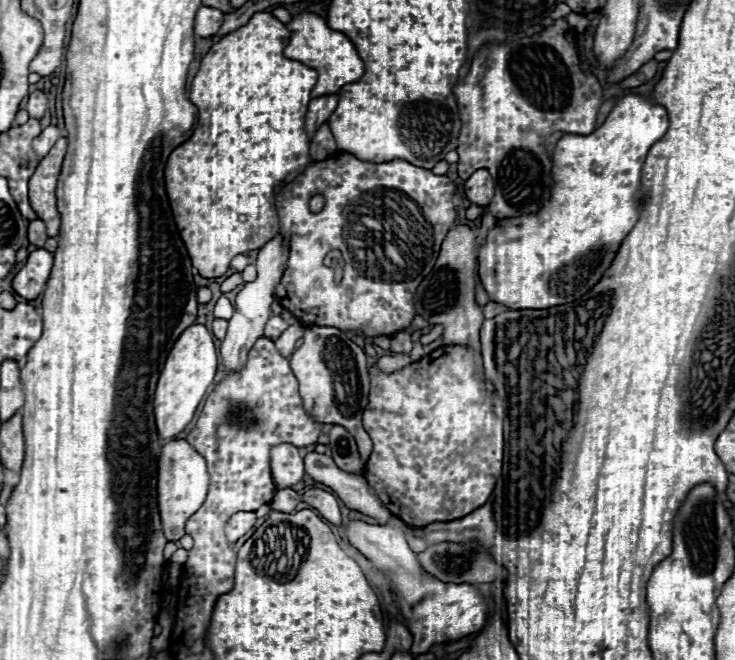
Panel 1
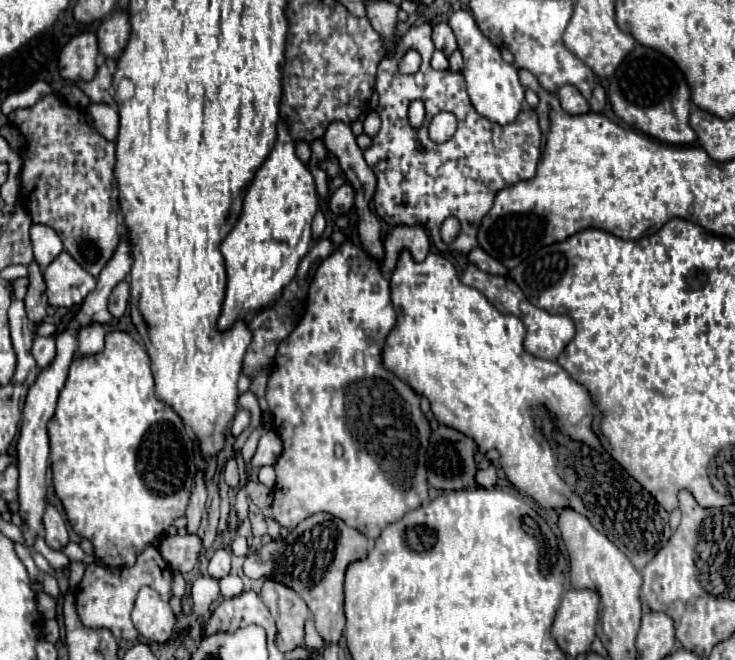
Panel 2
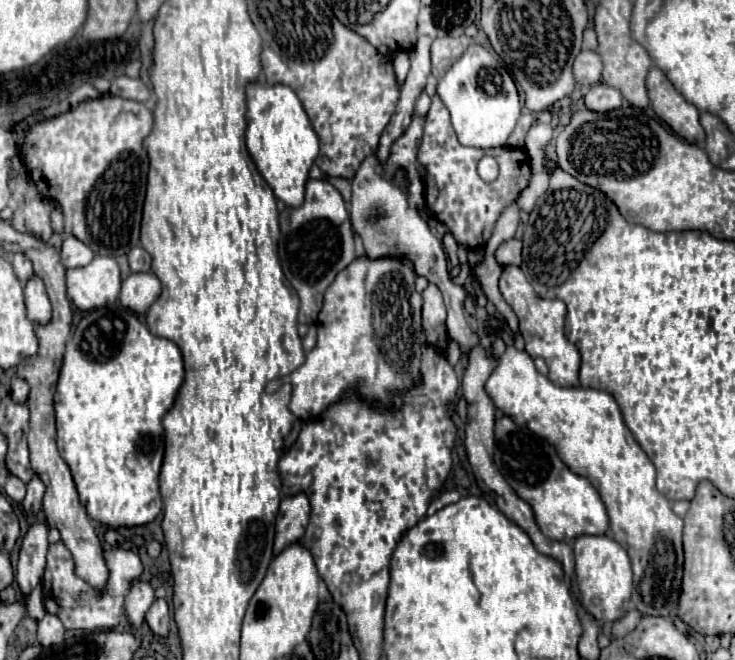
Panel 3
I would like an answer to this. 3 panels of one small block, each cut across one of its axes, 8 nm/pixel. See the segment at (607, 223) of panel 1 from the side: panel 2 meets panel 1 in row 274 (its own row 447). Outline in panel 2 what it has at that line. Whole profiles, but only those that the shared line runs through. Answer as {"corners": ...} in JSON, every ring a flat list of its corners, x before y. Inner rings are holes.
{"corners":[[400,254,396,268,392,272,390,278,390,290,392,290,392,304,396,310,396,326,392,328,392,332,386,336,386,344,382,348,382,366,386,366,386,370,394,372,400,380,404,380,418,396,424,396,430,400,430,408,432,414,436,416,436,420,448,428,454,428,466,436,470,436,482,454,486,454,488,450,498,450,500,454,500,466,506,472,508,480,524,494,532,496,542,508,552,508,552,510,562,510,562,508,572,508,576,512,580,512,582,516,586,516,590,520,590,524,602,532,610,542,614,542,634,564,636,570,642,570,654,556,656,552,668,542,672,530,668,526,668,512,650,496,650,492,646,492,634,478,626,476,624,470,618,466,616,460,612,460,612,456,602,448,600,440,596,438,596,434,590,430,590,422,592,422,592,398,590,394,574,380,570,380,570,376,566,374,566,370,562,370,556,362,552,360,542,360,542,358,534,358,530,352,526,352,522,348,522,336,526,334,526,328,522,324,522,320,514,314,500,314,488,300,486,296,482,296,476,288,466,286,460,282,456,268,452,266,452,262,448,262,444,256,440,254,428,254,424,262,414,262,410,254]]}

